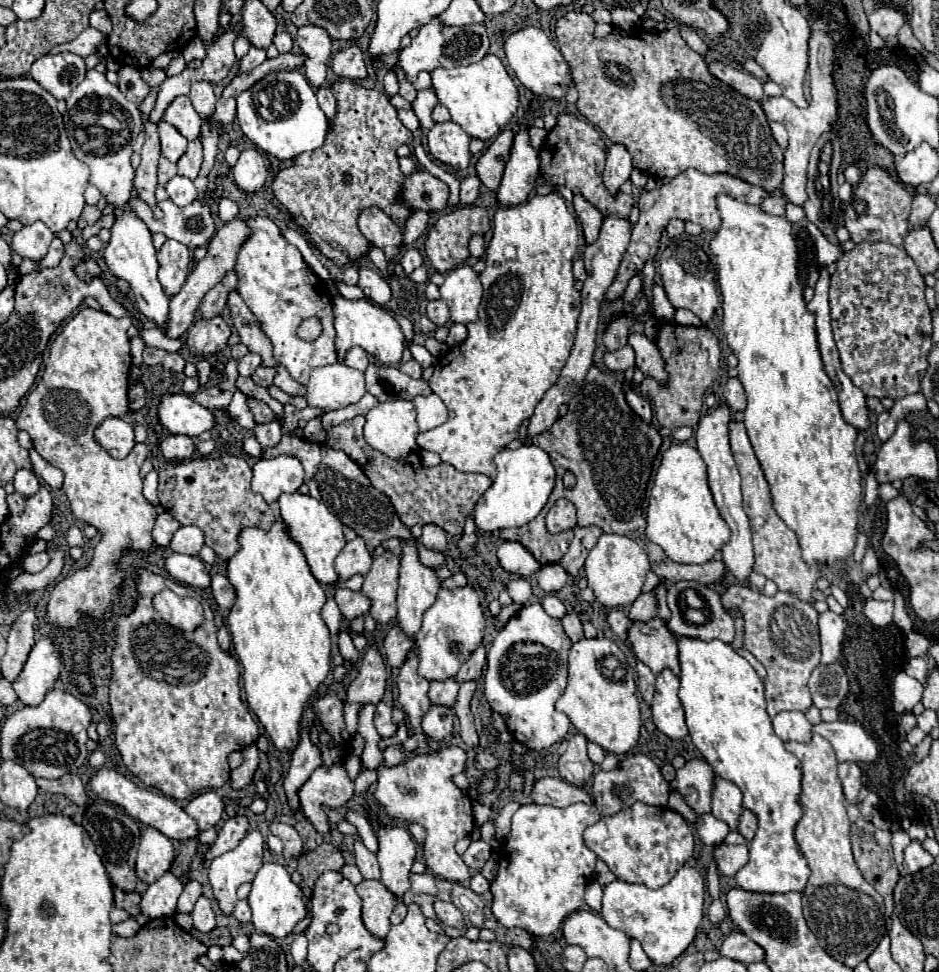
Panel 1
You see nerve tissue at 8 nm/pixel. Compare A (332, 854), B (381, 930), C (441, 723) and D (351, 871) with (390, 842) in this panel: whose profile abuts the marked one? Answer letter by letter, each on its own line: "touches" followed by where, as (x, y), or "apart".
A: apart
B: touches (389, 890)
C: apart
D: apart

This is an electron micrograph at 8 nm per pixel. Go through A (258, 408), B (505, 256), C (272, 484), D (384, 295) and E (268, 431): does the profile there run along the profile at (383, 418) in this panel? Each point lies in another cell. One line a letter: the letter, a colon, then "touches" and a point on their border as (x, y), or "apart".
A: apart
B: touches (416, 441)
C: apart
D: apart
E: apart

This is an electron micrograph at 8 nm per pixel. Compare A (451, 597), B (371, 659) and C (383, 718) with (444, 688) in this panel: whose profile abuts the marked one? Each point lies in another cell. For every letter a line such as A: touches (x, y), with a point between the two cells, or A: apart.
A: touches (442, 680)
B: apart
C: apart

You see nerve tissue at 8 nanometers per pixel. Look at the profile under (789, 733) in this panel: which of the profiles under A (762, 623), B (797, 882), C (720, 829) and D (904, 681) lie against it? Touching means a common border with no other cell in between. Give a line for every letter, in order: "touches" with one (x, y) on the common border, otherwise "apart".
A: touches (788, 710)
B: touches (775, 732)
C: apart
D: apart

